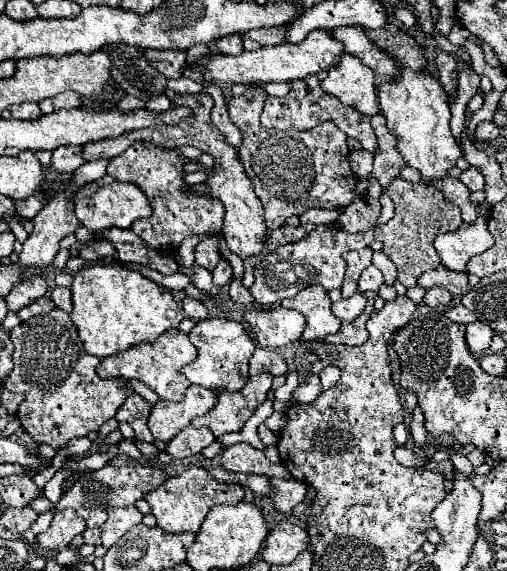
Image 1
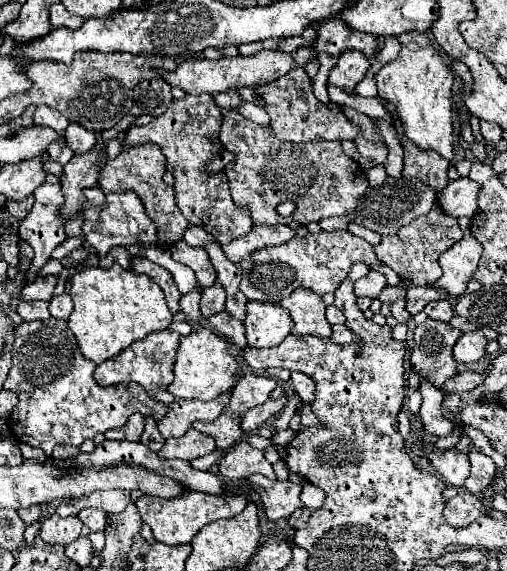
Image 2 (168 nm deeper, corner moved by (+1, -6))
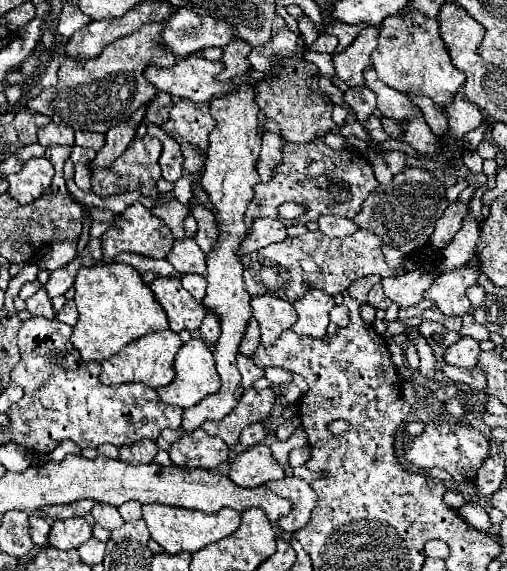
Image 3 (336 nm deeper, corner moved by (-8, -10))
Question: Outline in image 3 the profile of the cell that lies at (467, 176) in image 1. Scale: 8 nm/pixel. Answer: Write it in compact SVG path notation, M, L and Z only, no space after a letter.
M459 202L451 204L451 206L445 210L443 218L437 220L437 226L435 226L435 230L433 230L433 234L431 234L431 240L429 240L435 250L445 248L445 246L453 240L453 236L455 236L457 230L461 228L461 222L463 222L463 216L465 216L465 214L467 214L467 206L465 206L465 204L459 204Z

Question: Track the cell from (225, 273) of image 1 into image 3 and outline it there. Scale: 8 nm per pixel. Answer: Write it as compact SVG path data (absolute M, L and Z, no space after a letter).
M207 312L207 316L205 316L199 332L201 332L201 338L207 344L215 344L217 338L219 338L219 318L213 312Z

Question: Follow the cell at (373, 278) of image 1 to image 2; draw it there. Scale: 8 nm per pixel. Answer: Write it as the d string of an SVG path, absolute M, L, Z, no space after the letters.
M370 270L368 276L360 278L356 284L354 284L354 292L356 296L368 296L368 298L378 298L380 292L386 288L386 276L380 274L380 272L374 272Z

